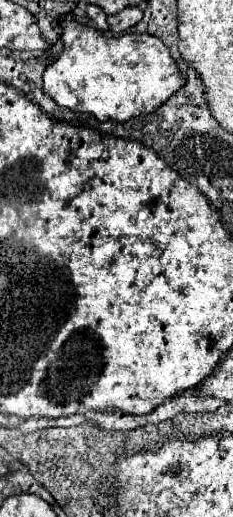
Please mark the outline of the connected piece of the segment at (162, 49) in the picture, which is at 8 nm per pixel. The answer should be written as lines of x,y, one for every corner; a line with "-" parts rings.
63,22
61,40
65,44
63,54
45,70
43,88
59,104
73,112
89,112
97,120
115,120
127,122
131,118
151,114
161,104
165,104
177,90
185,86
185,78
179,72
177,62
169,56
167,46
151,34
121,34
121,36
103,36
91,26
79,22

